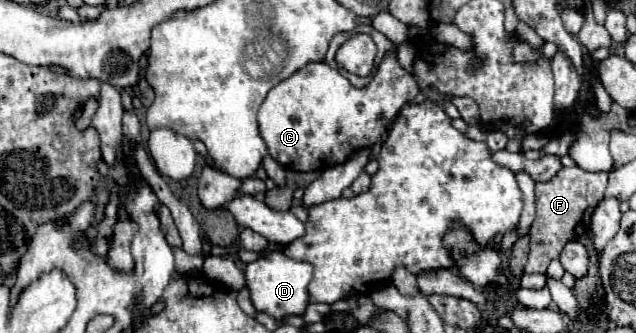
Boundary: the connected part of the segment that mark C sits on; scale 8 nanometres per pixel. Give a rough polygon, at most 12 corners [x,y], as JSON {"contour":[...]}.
{"contour":[[387,51],[367,87],[327,63],[257,113],[269,155],[317,171],[373,147],[419,85]]}

